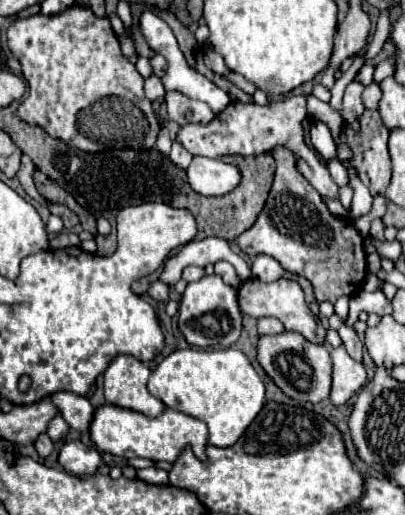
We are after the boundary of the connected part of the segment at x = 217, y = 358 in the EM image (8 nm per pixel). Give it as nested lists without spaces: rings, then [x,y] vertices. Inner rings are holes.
[[[237,348],[175,350],[151,372],[149,392],[167,408],[203,420],[209,428],[209,444],[233,446],[255,420],[265,400],[265,384],[249,358]]]

